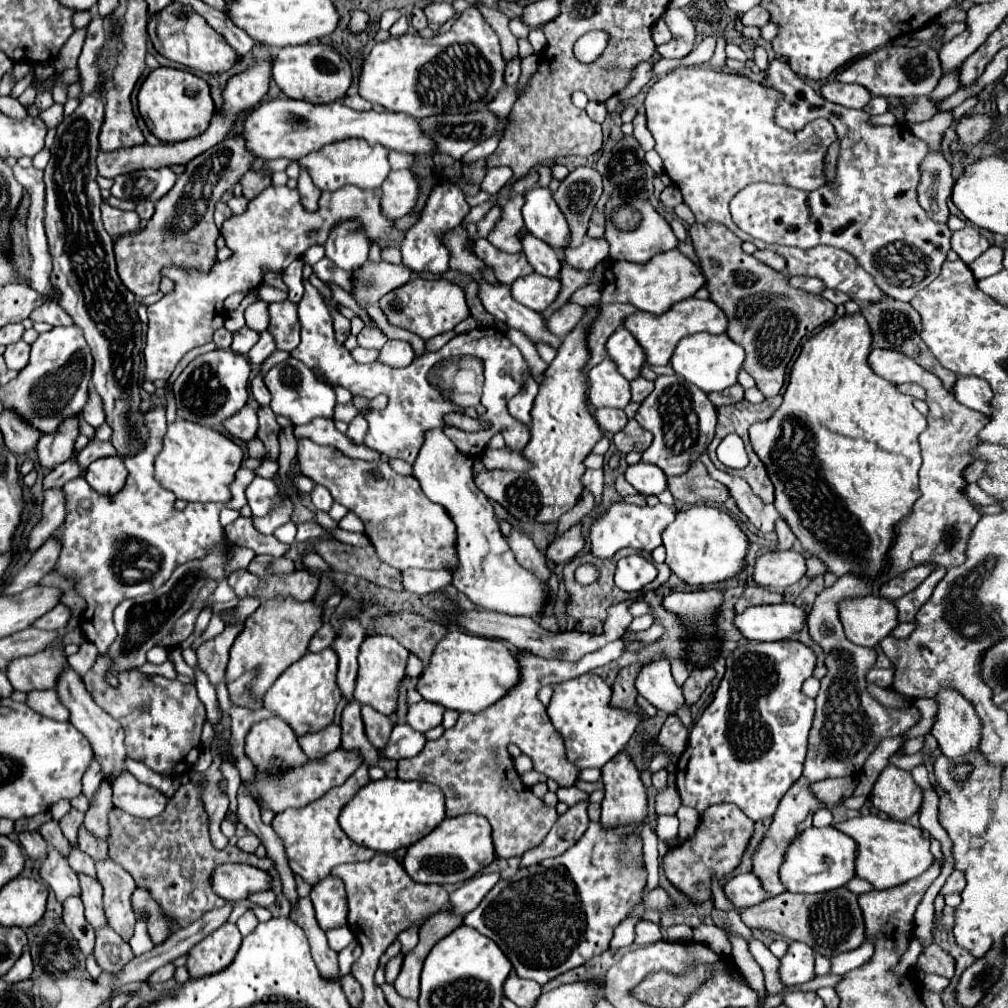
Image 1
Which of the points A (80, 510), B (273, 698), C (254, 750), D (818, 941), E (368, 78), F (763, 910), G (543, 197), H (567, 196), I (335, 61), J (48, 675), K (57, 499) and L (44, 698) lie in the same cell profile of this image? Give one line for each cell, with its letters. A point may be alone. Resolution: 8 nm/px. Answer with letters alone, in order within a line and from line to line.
A
B
C
D F
E
G
H
I
J
K
L

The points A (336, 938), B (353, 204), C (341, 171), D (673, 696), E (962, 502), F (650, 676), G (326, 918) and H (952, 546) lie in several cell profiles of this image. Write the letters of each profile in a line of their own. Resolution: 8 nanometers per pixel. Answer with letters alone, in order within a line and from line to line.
A
B
C
D F
E H
G

